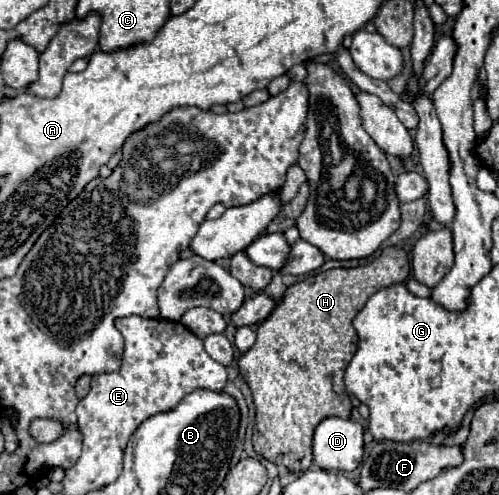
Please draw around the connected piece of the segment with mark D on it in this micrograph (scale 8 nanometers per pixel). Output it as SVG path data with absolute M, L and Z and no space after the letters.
M325 418L315 428L313 460L323 470L351 472L365 454L363 426L351 418Z

